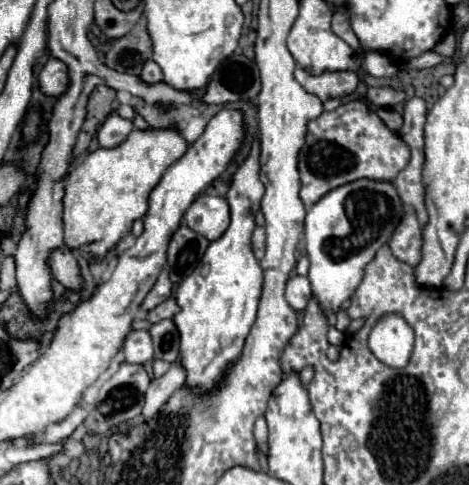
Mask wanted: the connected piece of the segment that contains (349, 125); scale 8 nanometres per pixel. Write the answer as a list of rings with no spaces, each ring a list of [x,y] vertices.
[[[347,101],[335,111],[323,111],[317,119],[307,123],[305,145],[299,151],[299,197],[305,207],[311,207],[325,193],[357,179],[393,183],[397,173],[409,163],[410,157],[408,145],[401,137],[393,137],[393,131],[387,129],[377,113],[361,101]]]

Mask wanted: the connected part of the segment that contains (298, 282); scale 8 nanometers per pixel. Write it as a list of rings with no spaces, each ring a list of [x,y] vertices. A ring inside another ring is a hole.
[[[299,275],[291,277],[291,279],[287,281],[285,299],[287,299],[287,303],[289,303],[297,313],[303,311],[303,309],[307,307],[309,299],[311,299],[311,285],[309,285],[307,277],[299,277]]]

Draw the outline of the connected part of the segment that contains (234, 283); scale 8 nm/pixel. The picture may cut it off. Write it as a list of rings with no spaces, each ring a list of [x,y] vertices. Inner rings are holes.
[[[255,141],[247,159],[231,177],[227,191],[231,225],[217,241],[209,243],[203,259],[193,273],[181,281],[175,295],[181,311],[173,321],[181,335],[181,363],[187,371],[185,383],[197,391],[207,391],[217,385],[227,365],[239,357],[247,333],[255,323],[263,271],[251,251],[251,233],[255,229],[255,213],[259,211],[263,193],[265,187],[259,179],[259,143]]]

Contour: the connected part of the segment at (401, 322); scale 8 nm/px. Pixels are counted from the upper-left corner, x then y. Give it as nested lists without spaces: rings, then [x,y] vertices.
[[[395,313],[383,315],[369,333],[368,347],[389,367],[400,369],[410,360],[415,334],[409,323]]]

